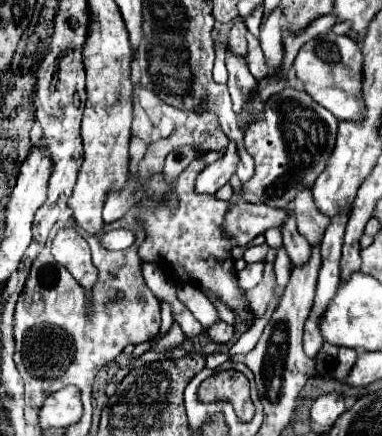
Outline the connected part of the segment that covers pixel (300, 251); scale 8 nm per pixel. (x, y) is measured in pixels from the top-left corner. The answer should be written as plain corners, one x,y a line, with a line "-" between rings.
290,210
290,216
288,220
282,224
280,228
282,236
284,236
284,248
288,252
288,258
294,266
306,266
308,264
308,258
312,254
312,248
310,244
298,234
296,230
296,220
294,220
294,212

